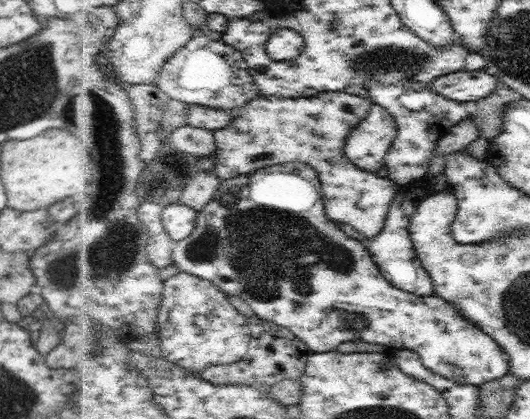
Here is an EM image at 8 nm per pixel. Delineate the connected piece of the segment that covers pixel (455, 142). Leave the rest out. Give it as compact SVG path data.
M470 115L470 118L454 127L450 134L439 137L437 144L435 144L435 150L438 151L438 154L443 154L447 158L452 156L454 152L466 150L478 141L481 135L482 130L476 124L476 118L474 118L474 115Z

